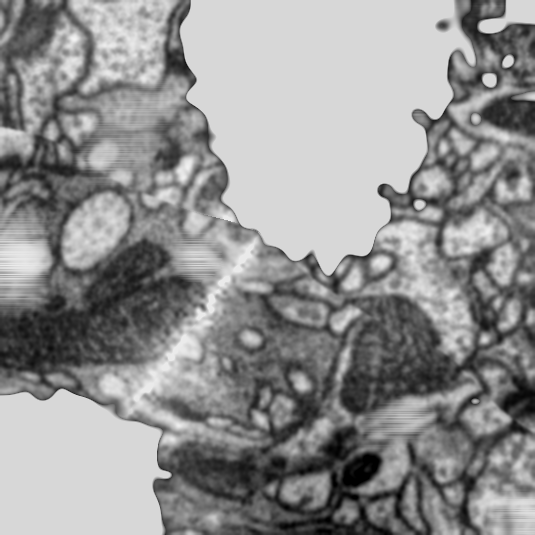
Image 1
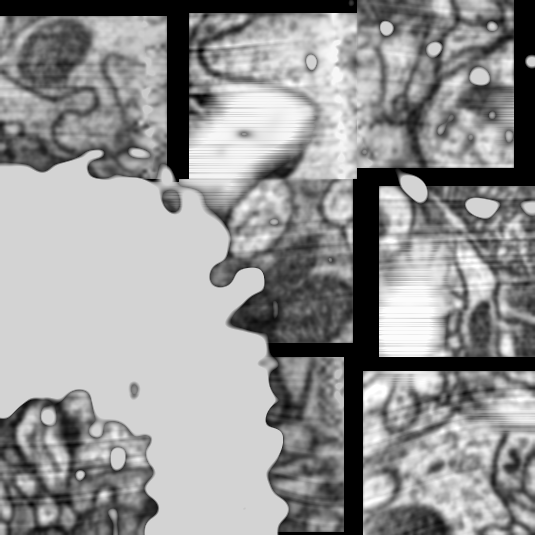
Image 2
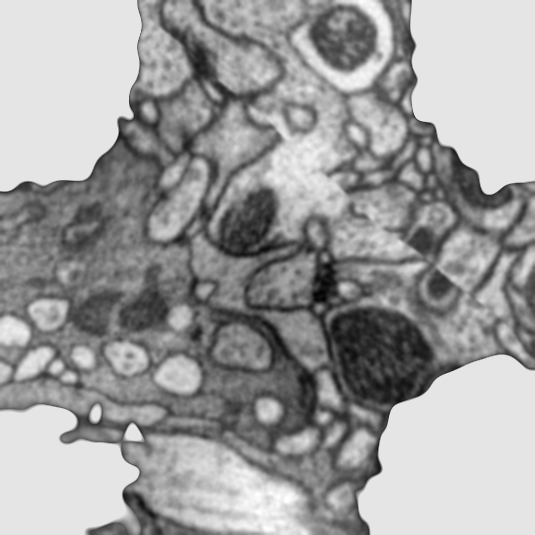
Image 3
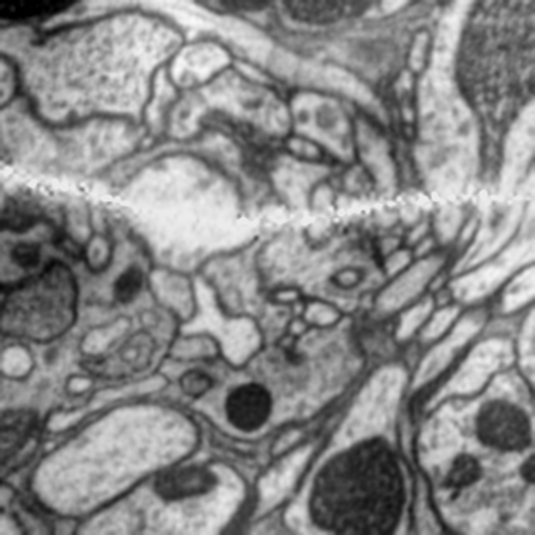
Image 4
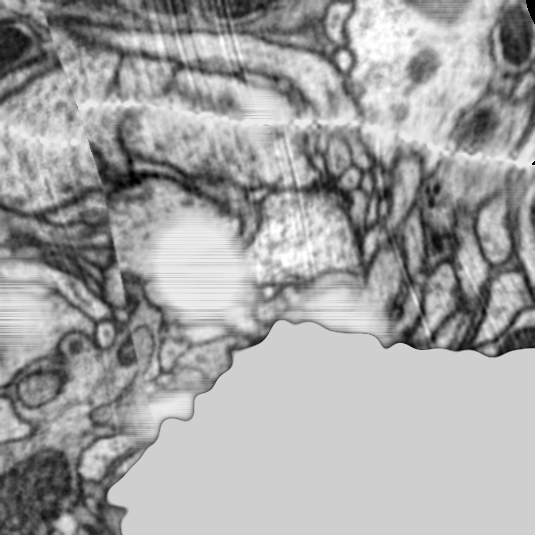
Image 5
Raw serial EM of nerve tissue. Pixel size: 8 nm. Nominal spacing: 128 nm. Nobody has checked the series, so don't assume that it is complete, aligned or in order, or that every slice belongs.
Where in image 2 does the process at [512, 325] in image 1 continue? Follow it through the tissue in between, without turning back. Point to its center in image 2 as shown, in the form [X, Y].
[534, 477]

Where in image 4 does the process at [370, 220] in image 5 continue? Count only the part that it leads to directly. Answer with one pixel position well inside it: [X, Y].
[422, 229]

